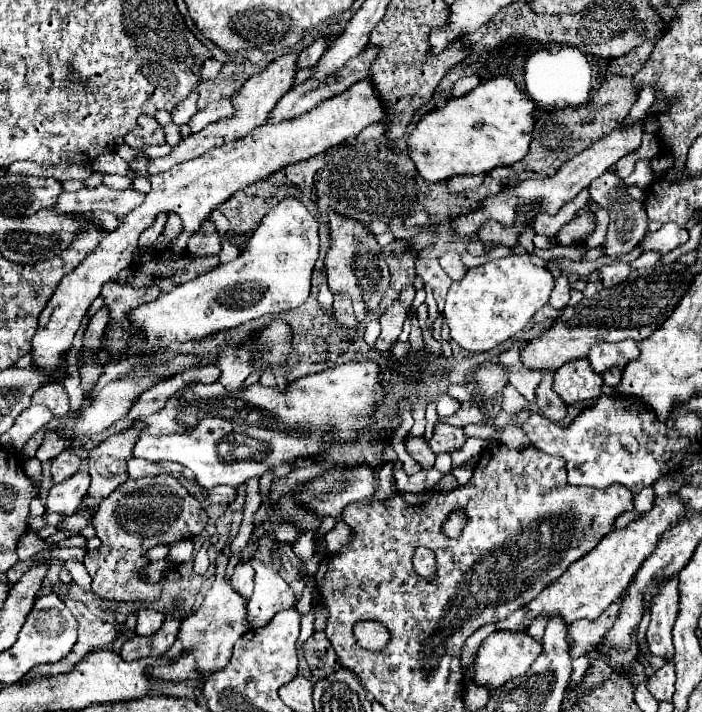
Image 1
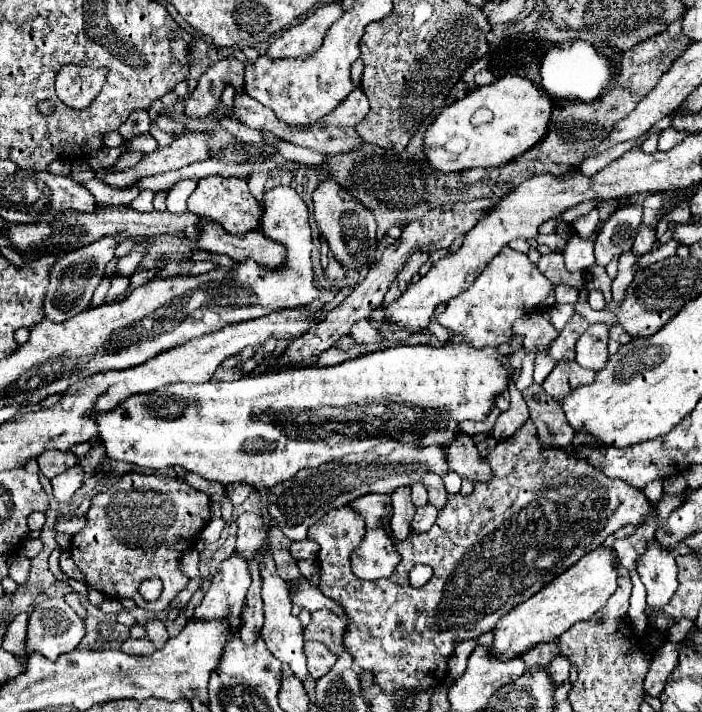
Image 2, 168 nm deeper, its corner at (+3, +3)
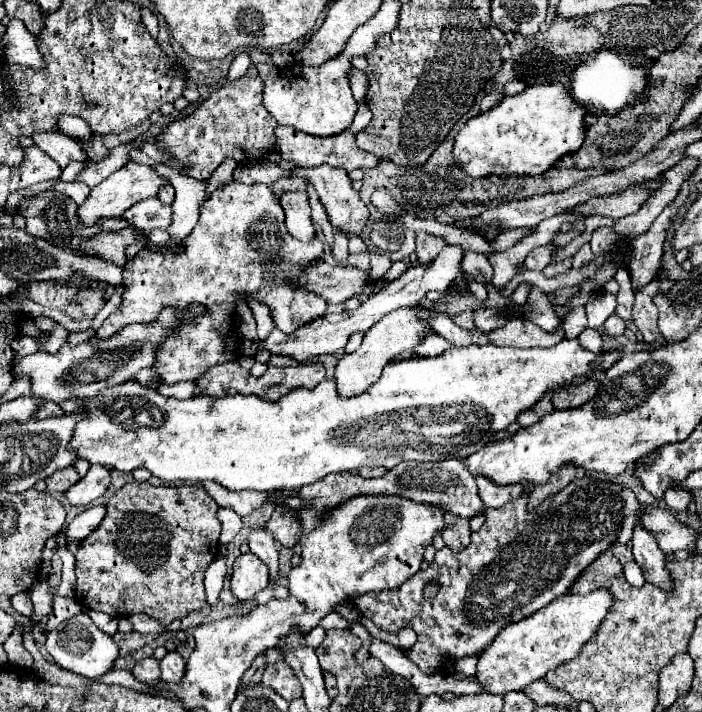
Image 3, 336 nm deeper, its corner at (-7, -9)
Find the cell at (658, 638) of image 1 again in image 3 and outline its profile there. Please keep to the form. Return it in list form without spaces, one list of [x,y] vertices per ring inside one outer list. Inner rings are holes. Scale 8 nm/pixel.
[[[636,524],[634,528],[632,554],[636,564],[642,568],[642,574],[648,584],[654,584],[664,592],[672,592],[672,576],[666,568],[666,554],[664,550],[660,550],[650,532],[646,532],[640,524]]]

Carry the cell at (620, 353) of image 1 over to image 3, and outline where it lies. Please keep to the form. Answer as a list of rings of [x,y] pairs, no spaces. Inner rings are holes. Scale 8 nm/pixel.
[[[612,314],[612,316],[606,320],[604,328],[606,328],[608,336],[622,336],[622,334],[624,334],[624,330],[626,330],[624,320],[622,320],[620,316],[616,316],[616,314]]]

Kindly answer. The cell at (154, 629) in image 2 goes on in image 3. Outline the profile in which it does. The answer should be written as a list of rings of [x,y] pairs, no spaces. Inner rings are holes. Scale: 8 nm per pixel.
[[[168,652],[160,660],[160,668],[162,668],[162,680],[178,682],[184,674],[184,658],[180,656],[180,652]]]

